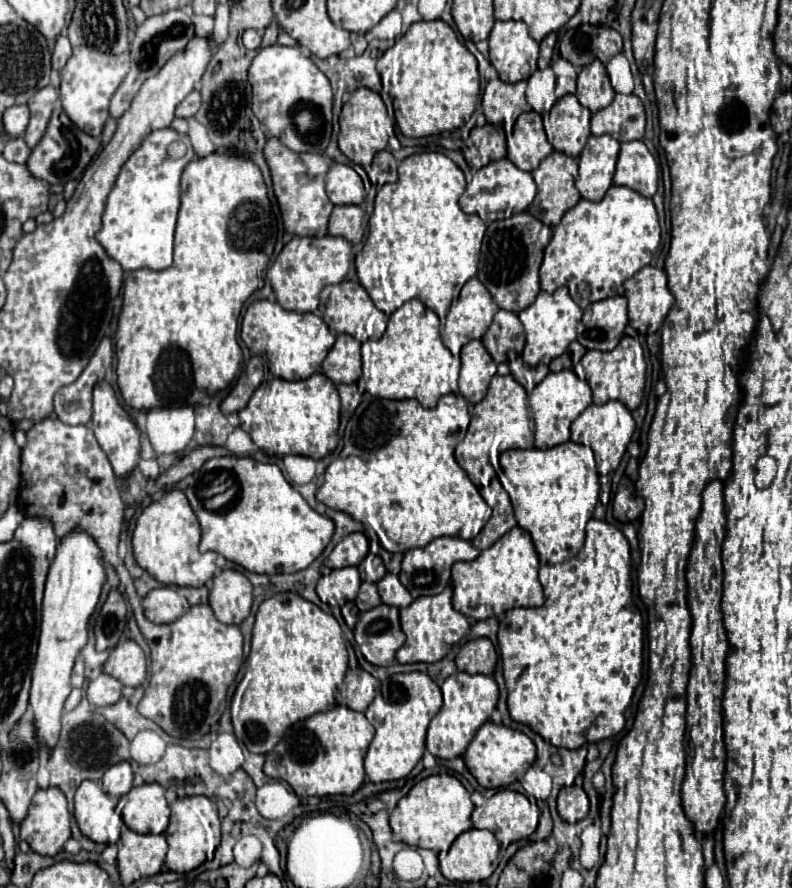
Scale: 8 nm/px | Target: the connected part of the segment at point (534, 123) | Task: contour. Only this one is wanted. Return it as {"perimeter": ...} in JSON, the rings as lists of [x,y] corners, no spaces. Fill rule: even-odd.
{"perimeter":[[[525,112],[517,118],[512,135],[506,139],[507,152],[511,162],[527,172],[533,172],[539,162],[553,152],[553,146],[547,142],[541,116],[537,112]]]}

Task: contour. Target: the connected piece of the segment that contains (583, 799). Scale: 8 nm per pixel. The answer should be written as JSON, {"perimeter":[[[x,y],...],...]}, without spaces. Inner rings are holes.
{"perimeter":[[[581,786],[563,788],[557,798],[557,810],[563,820],[569,824],[583,820],[589,814],[589,798]]]}

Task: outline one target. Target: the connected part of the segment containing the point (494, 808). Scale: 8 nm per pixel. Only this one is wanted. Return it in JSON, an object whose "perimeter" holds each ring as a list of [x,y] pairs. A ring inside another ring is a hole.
{"perimeter":[[[499,790],[483,806],[473,810],[471,822],[475,828],[491,830],[499,844],[509,846],[535,832],[539,823],[539,809],[527,796],[513,790]]]}

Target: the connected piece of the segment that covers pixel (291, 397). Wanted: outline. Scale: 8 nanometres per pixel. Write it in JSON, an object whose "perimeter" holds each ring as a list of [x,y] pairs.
{"perimeter":[[[313,374],[297,382],[275,378],[255,390],[249,404],[239,412],[239,426],[251,430],[251,440],[269,456],[283,458],[287,454],[301,454],[321,460],[339,444],[339,408],[337,386],[325,374]]]}

